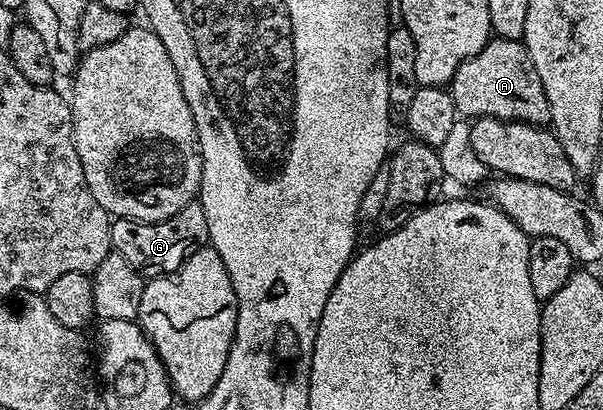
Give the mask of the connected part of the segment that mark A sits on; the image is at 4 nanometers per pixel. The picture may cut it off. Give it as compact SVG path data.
M488 39L481 53L469 57L469 61L453 73L449 90L456 112L463 117L488 115L494 119L509 119L513 123L536 125L546 124L551 117L541 77L537 77L537 69L533 69L526 47L517 39Z

